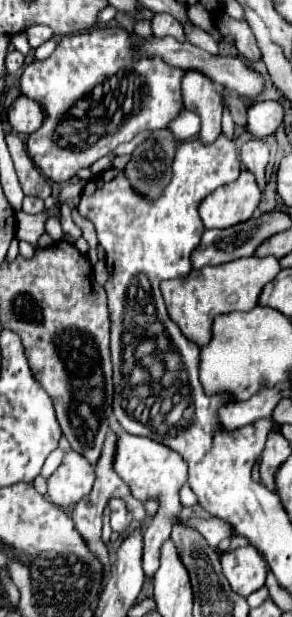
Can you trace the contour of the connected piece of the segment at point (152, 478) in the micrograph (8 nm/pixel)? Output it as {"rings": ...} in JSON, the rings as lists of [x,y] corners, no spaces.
{"rings":[[[117,431],[113,469],[129,485],[131,495],[135,499],[149,501],[151,497],[159,497],[159,501],[161,501],[161,507],[155,515],[153,525],[147,527],[147,531],[143,533],[143,571],[145,571],[145,577],[153,577],[159,567],[161,543],[165,543],[165,539],[169,539],[171,521],[177,517],[177,513],[181,509],[179,489],[183,483],[187,483],[187,463],[183,461],[181,455],[177,455],[173,449],[165,447],[163,443],[157,443],[149,437],[137,437],[127,431]]]}

